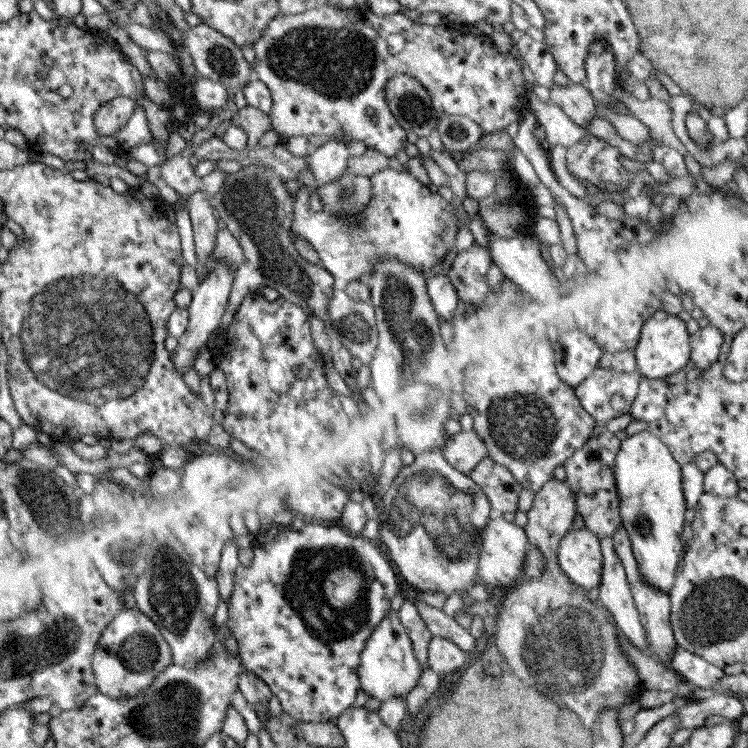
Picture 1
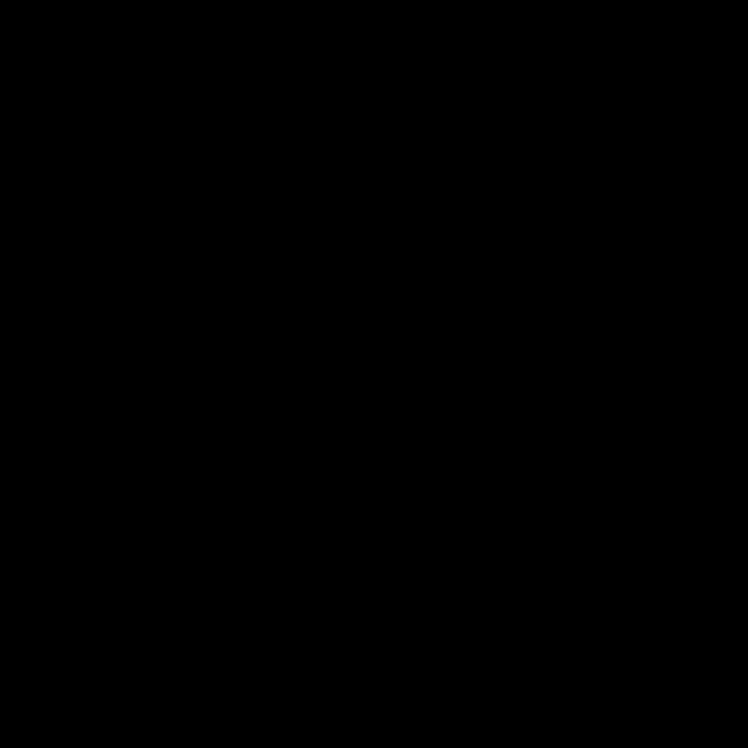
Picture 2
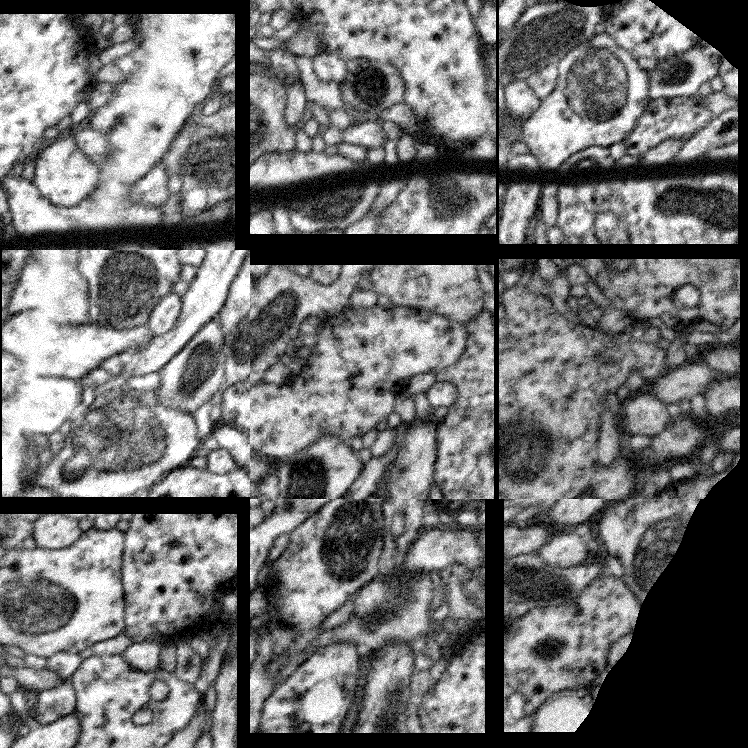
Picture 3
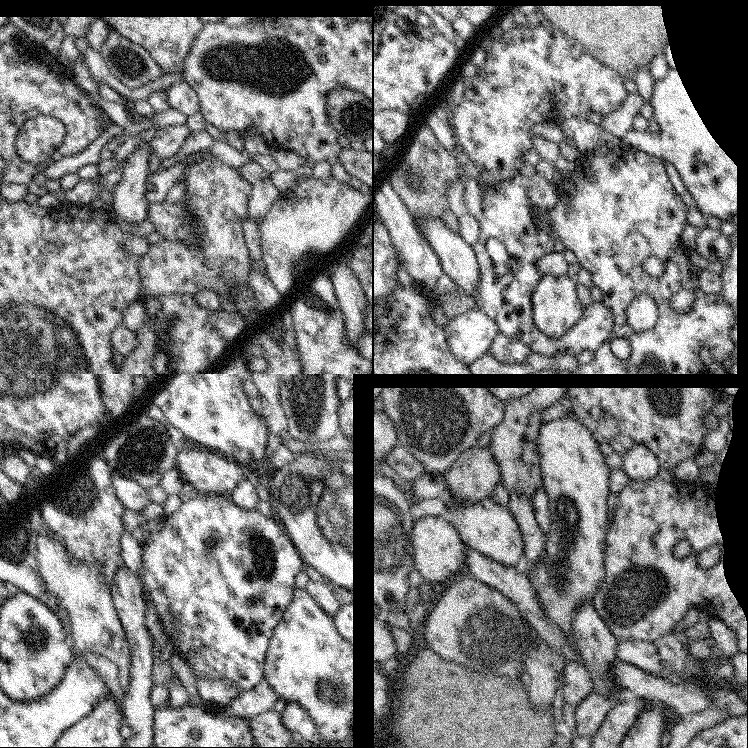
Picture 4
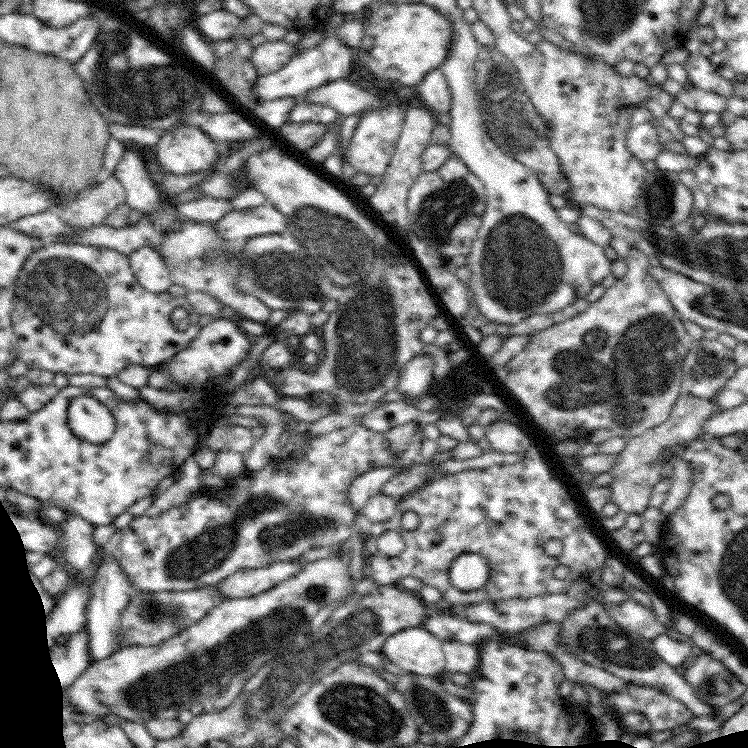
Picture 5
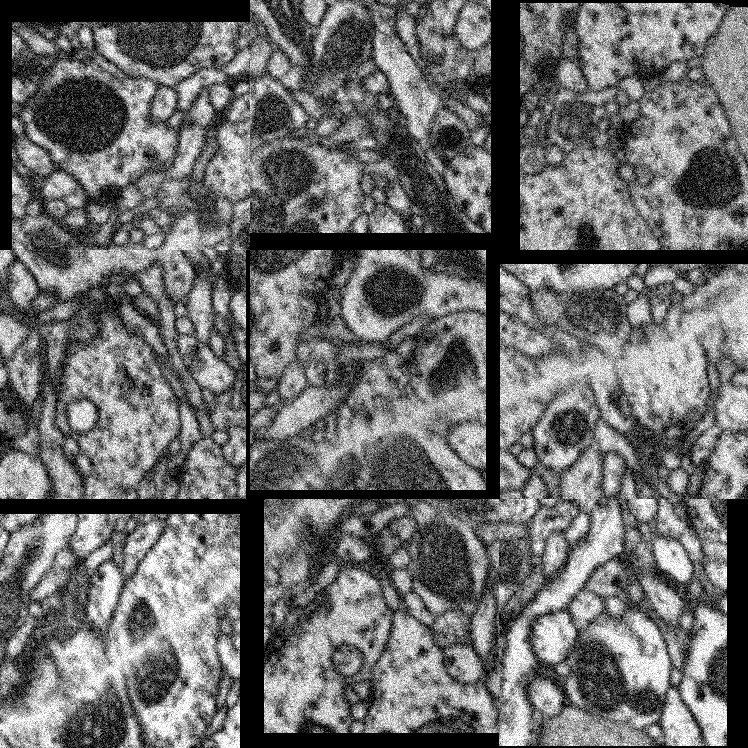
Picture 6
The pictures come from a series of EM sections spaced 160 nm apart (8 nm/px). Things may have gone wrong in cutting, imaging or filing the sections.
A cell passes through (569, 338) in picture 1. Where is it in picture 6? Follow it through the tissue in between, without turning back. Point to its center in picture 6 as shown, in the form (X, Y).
(567, 428)

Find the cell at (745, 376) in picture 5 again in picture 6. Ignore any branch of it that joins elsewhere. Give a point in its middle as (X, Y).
(255, 59)

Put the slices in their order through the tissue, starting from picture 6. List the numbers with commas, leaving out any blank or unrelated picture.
6, 5, 3, 4, 1

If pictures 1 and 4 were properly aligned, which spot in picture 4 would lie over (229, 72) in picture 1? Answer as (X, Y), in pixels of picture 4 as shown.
(146, 83)

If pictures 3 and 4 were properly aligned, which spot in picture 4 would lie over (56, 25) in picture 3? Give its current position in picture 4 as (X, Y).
(634, 179)

